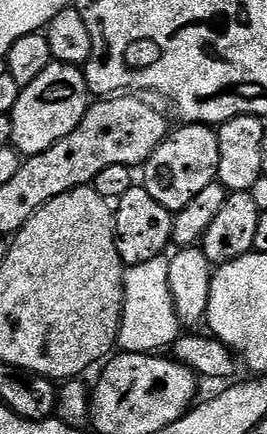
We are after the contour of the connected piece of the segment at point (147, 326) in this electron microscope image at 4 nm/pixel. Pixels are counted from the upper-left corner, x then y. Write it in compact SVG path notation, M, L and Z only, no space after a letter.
M162 256L147 260L147 264L135 264L125 270L125 305L121 308L121 327L117 333L117 346L126 354L153 354L172 347L173 341L182 333L181 321L177 318L175 304L171 300L171 284L167 280L169 258Z

